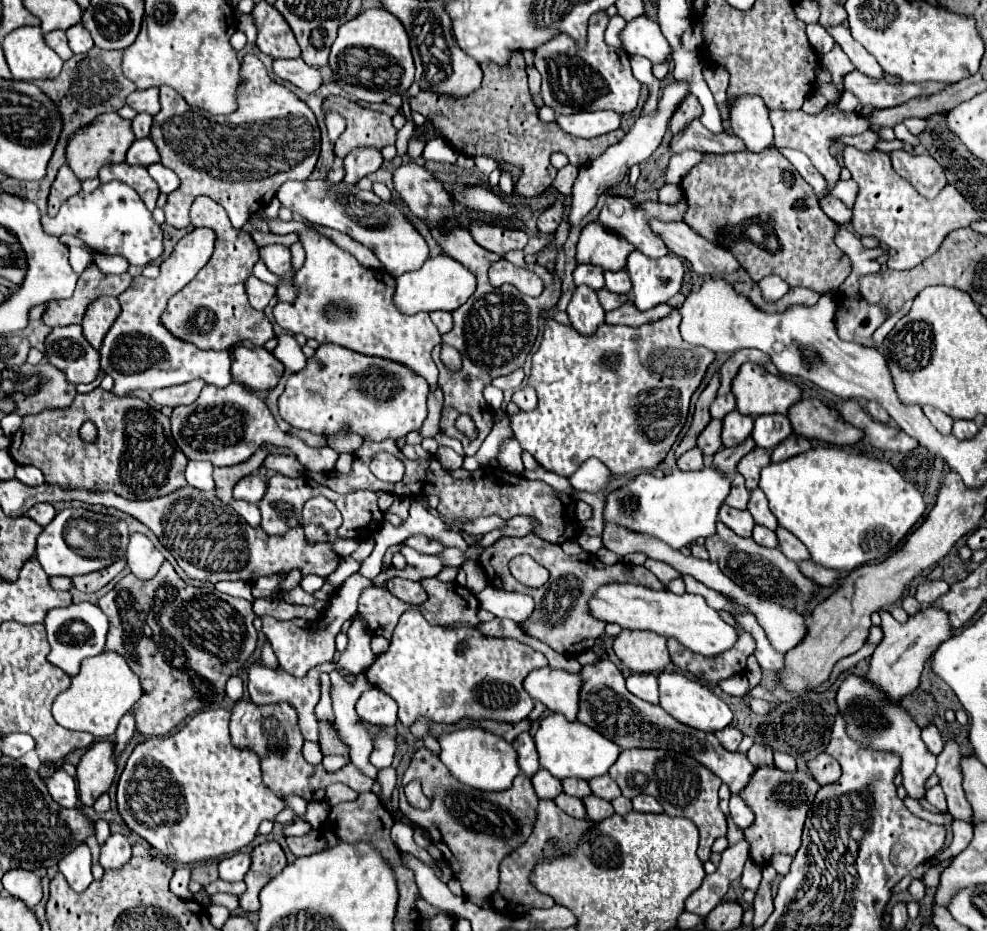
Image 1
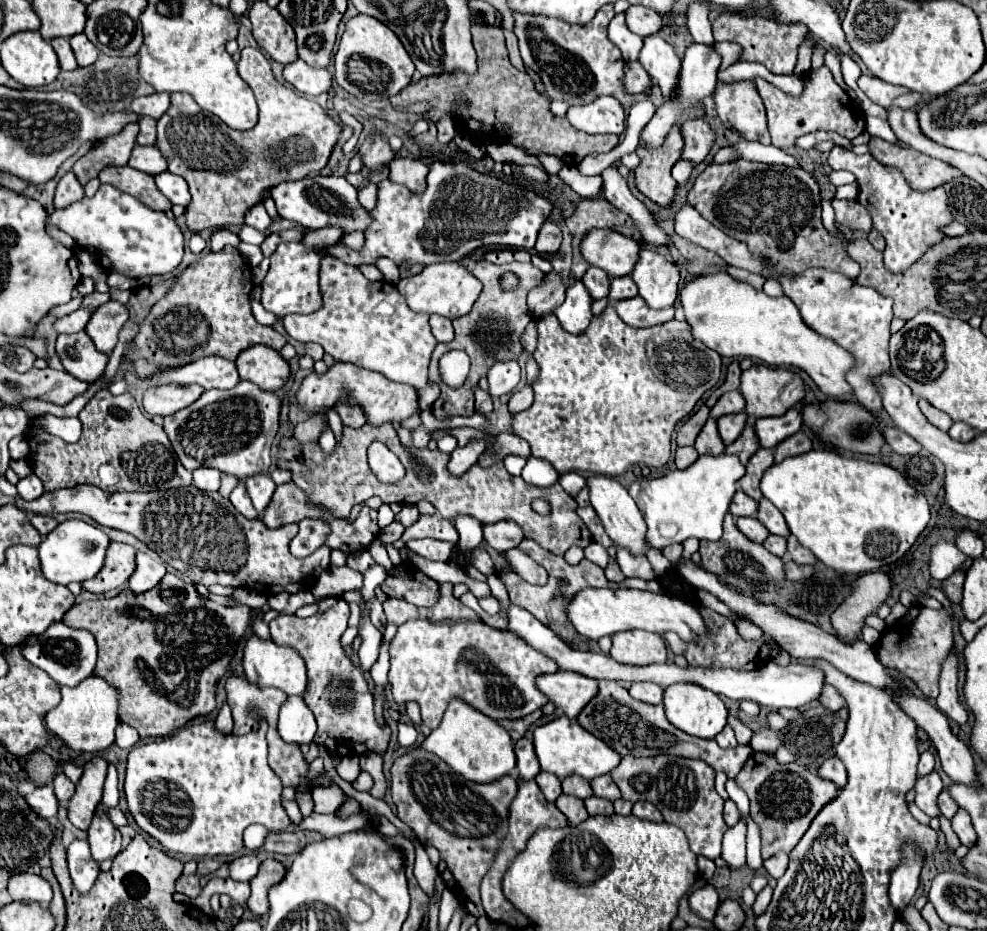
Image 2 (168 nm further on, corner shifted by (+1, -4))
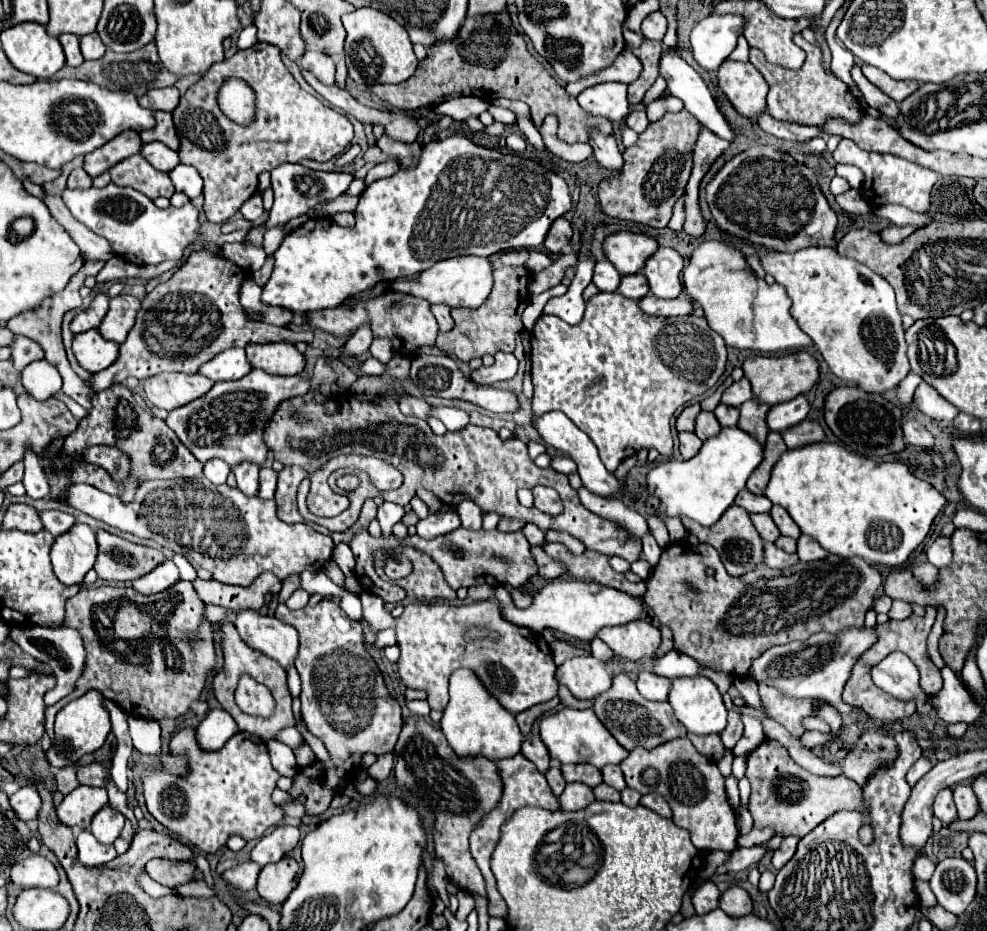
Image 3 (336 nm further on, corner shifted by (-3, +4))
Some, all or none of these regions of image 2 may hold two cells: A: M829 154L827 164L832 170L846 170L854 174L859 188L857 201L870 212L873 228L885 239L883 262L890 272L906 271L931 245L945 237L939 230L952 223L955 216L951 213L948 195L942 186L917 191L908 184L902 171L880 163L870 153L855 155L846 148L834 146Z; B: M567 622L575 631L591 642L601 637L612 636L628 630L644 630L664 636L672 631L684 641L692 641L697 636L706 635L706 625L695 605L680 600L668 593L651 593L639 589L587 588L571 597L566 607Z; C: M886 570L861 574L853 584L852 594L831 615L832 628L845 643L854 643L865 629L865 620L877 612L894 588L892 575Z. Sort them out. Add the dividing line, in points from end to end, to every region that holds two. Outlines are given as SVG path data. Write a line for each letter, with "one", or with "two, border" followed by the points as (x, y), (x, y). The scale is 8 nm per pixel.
A: one
B: one
C: one

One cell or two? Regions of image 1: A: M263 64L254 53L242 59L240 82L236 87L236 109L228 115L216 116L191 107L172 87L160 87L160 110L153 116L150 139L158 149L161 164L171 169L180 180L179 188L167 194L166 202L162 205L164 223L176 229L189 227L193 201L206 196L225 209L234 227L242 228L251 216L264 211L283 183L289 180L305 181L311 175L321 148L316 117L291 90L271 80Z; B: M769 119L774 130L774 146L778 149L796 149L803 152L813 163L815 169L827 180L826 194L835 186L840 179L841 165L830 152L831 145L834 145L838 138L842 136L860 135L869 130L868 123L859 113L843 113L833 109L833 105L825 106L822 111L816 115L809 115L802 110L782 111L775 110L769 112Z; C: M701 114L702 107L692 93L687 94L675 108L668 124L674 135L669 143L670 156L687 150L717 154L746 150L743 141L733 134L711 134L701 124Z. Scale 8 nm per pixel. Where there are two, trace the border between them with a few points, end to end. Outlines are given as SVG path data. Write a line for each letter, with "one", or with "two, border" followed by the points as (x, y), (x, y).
A: one
B: one
C: two, border (699, 118), (693, 118), (681, 131), (674, 135)

